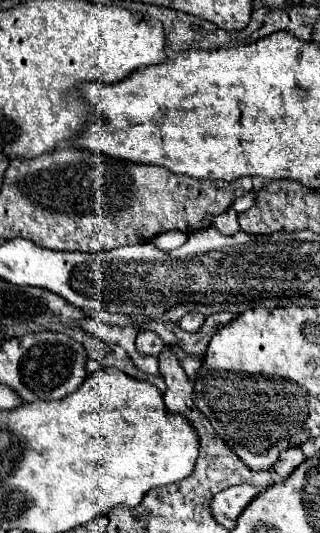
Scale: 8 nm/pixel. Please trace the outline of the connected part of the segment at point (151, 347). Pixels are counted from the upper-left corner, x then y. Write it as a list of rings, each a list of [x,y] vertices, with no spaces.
[[[141,330],[139,336],[137,336],[135,346],[137,346],[137,352],[151,354],[151,356],[159,356],[161,350],[165,348],[163,340],[155,332],[151,332],[151,330]]]

